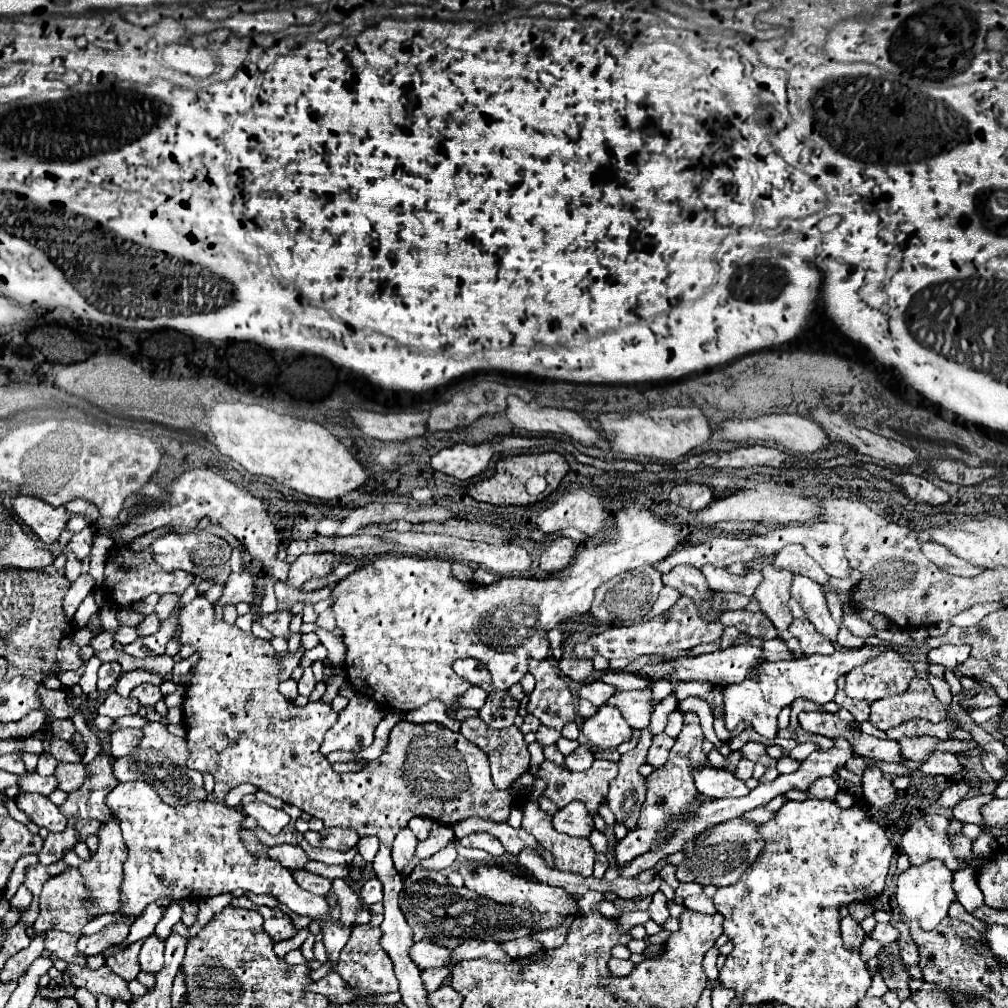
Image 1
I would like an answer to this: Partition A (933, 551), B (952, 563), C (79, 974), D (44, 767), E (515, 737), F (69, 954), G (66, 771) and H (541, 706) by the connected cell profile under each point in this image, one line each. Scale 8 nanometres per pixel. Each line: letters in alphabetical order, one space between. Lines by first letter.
A B
C
D
E
F
G
H

